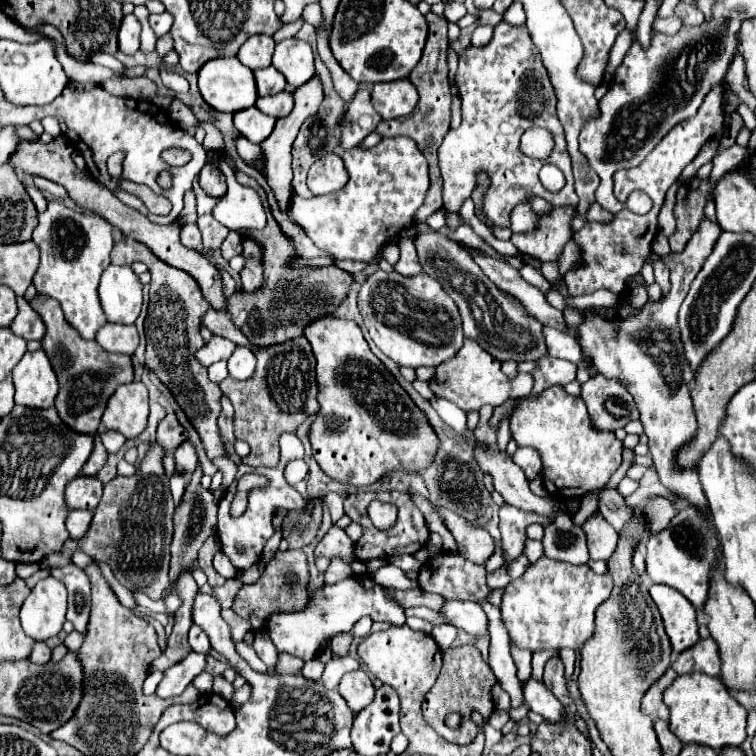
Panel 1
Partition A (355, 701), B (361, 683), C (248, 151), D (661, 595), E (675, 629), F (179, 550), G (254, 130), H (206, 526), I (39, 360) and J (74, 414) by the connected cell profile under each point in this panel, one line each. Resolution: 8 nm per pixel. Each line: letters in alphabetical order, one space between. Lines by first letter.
A B
C
D E
F H
G
I
J

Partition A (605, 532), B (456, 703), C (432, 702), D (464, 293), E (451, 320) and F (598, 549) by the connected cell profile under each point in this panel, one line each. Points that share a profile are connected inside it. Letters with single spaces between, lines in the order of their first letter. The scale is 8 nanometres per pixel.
A F
B C
D
E

